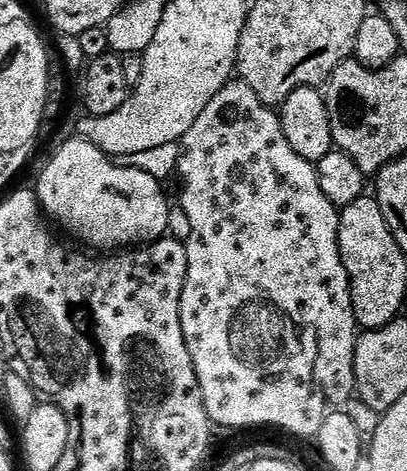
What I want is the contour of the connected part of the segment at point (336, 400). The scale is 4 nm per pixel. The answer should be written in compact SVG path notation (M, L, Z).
M242 80L228 82L225 88L221 88L221 92L217 92L217 96L213 96L213 100L209 100L209 105L205 107L205 112L201 112L201 116L197 116L197 121L193 124L193 128L189 128L189 132L185 132L181 145L182 150L178 162L177 178L183 181L183 214L187 217L188 230L187 238L185 237L187 275L185 276L185 288L181 292L181 328L185 336L185 344L189 348L189 356L193 360L193 368L197 372L197 384L201 384L201 396L205 400L207 415L210 416L212 423L216 427L276 426L277 429L288 430L289 433L296 434L299 438L314 439L318 435L321 424L325 424L327 415L336 408L346 407L349 399L355 394L355 339L357 337L357 323L355 321L355 313L351 307L351 281L339 251L340 211L331 203L329 196L325 196L325 192L321 192L321 180L315 171L316 163L305 160L305 156L297 156L297 152L293 152L289 140L285 140L285 132L281 128L281 120L278 113L272 107L266 106L261 100L261 96L257 96L257 92L253 92L253 88L249 88L249 84L245 84Z

